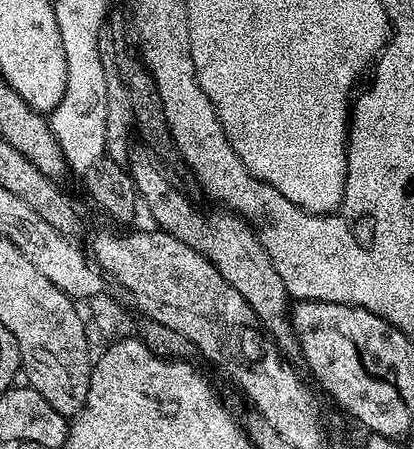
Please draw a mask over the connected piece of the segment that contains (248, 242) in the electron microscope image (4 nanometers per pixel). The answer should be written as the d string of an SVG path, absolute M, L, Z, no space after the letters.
M137 152L127 166L144 207L146 204L156 221L156 227L179 238L209 259L217 272L247 300L262 329L275 344L279 344L280 353L298 357L300 348L289 317L291 297L256 229L244 217L228 210L216 210L209 216L203 214L193 206L186 193L169 188L141 152Z

